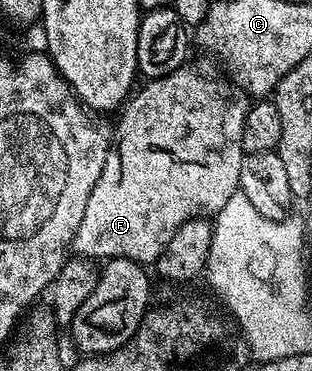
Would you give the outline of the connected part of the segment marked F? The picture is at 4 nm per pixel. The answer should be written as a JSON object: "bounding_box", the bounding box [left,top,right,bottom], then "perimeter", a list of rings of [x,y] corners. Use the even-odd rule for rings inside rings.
{"bounding_box":[72,66,251,266],"perimeter":[[[183,66],[167,76],[146,80],[143,88],[139,87],[127,99],[120,112],[122,117],[112,128],[108,162],[104,162],[104,170],[100,170],[100,178],[92,186],[88,206],[84,206],[84,218],[76,226],[72,245],[75,257],[95,262],[128,258],[143,266],[153,265],[184,221],[199,214],[217,214],[224,202],[238,191],[244,155],[242,131],[251,101],[237,84],[226,82],[222,88],[216,77],[205,76],[190,67]]]}

